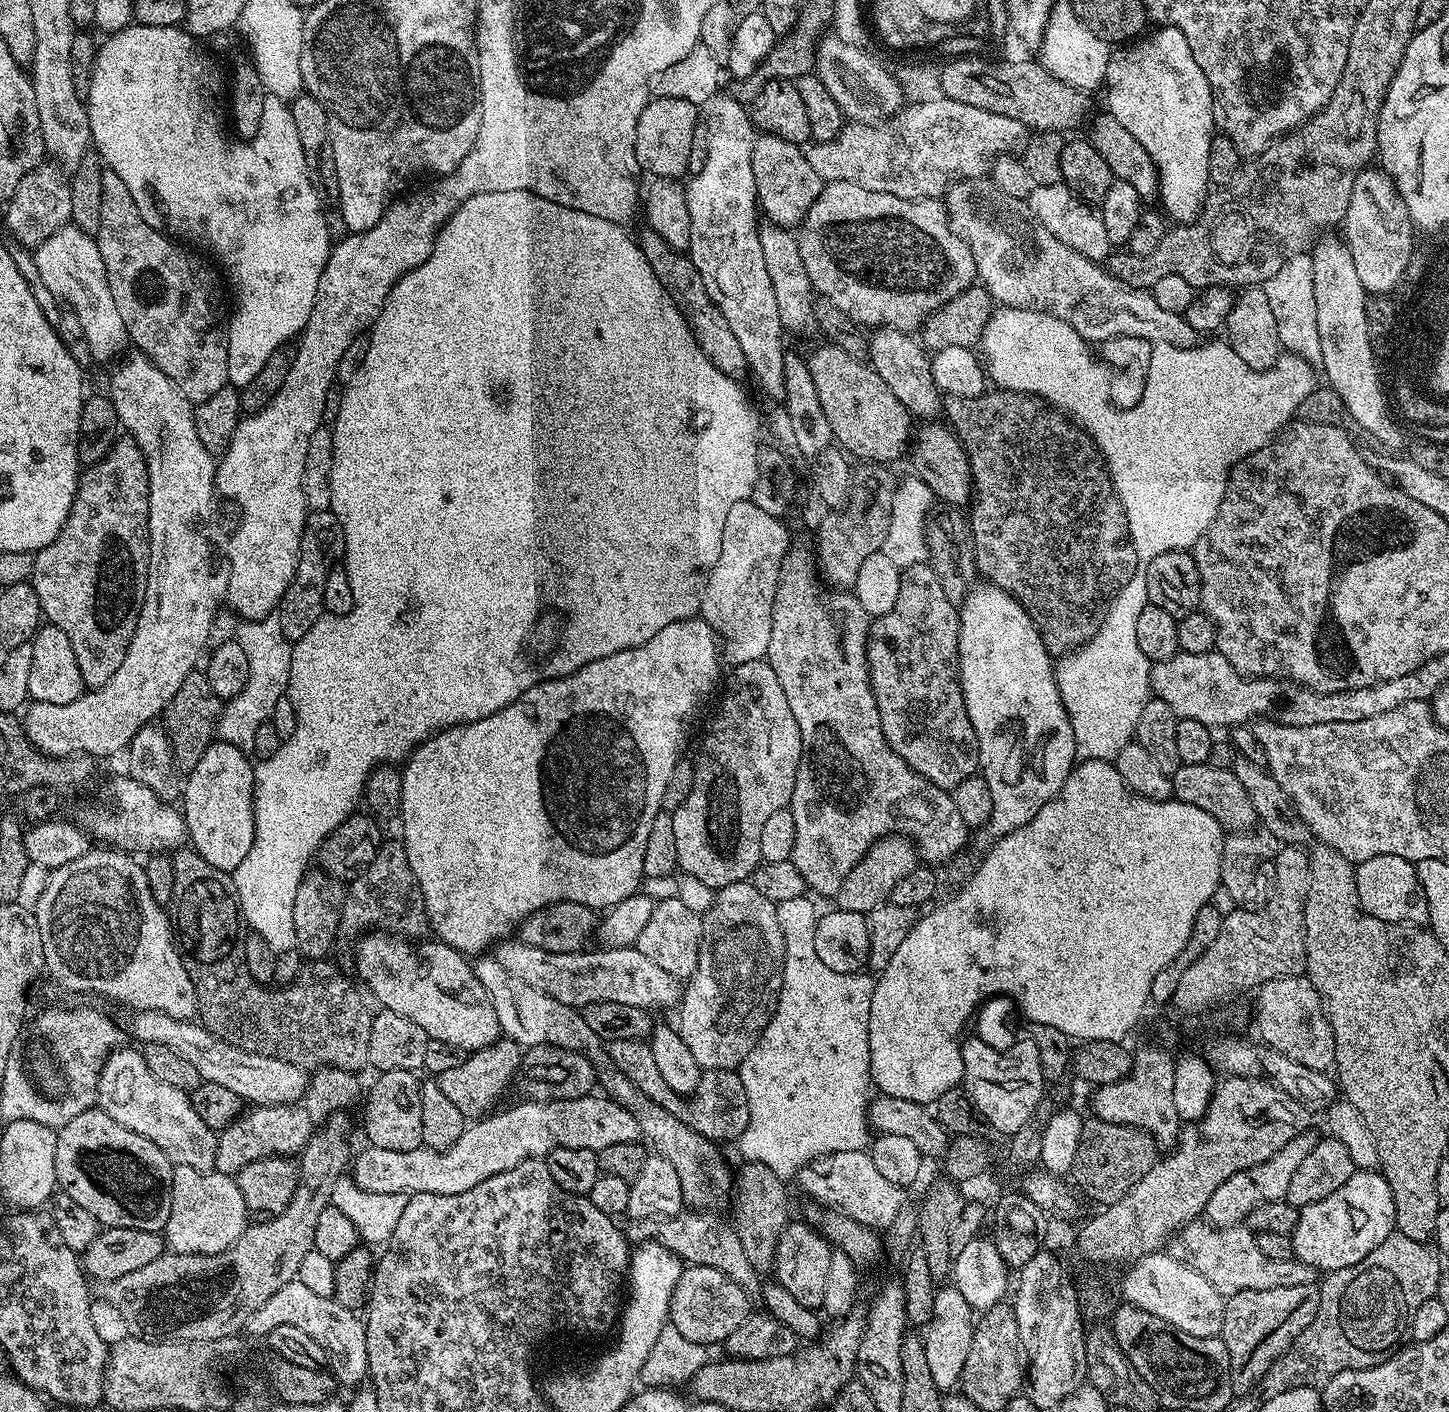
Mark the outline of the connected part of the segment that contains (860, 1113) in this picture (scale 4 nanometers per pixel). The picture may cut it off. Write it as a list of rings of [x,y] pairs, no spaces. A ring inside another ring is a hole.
[[[807,895],[798,898],[787,899],[786,902],[776,905],[778,922],[784,927],[784,973],[782,974],[782,986],[780,987],[780,998],[776,1002],[776,1009],[772,1012],[770,1022],[766,1030],[758,1038],[754,1050],[746,1054],[746,1058],[739,1066],[739,1074],[742,1078],[742,1086],[746,1086],[746,1098],[750,1106],[750,1122],[746,1130],[740,1135],[738,1147],[744,1155],[745,1161],[753,1160],[762,1162],[762,1166],[770,1166],[774,1174],[778,1174],[781,1180],[788,1182],[811,1162],[817,1160],[819,1156],[825,1156],[831,1152],[841,1152],[842,1150],[865,1151],[870,1144],[870,1135],[868,1136],[868,1124],[870,1128],[870,1095],[868,1088],[873,1087],[872,1071],[870,1070],[870,1042],[868,1041],[868,1027],[870,1026],[870,998],[874,998],[875,979],[867,971],[851,972],[850,974],[838,974],[830,970],[818,958],[817,951],[814,950],[814,930],[818,919],[818,911],[812,905]]]

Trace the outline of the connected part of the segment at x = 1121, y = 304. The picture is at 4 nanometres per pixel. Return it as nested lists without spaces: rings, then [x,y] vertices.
[[[991,178],[955,181],[943,197],[942,203],[948,210],[948,221],[950,222],[950,226],[958,234],[958,238],[962,238],[962,242],[966,242],[966,246],[970,246],[970,254],[974,254],[976,274],[979,283],[987,288],[988,293],[992,295],[993,301],[995,301],[997,305],[1006,308],[1035,308],[1037,312],[1048,312],[1051,316],[1056,316],[1060,320],[1065,320],[1074,330],[1078,330],[1078,334],[1082,339],[1096,346],[1102,345],[1105,340],[1118,338],[1119,336],[1146,339],[1153,346],[1158,344],[1173,344],[1179,348],[1190,348],[1197,343],[1198,333],[1188,325],[1185,317],[1181,315],[1181,313],[1162,310],[1162,306],[1158,306],[1155,295],[1153,295],[1149,289],[1132,288],[1128,284],[1123,284],[1117,276],[1113,276],[1112,273],[1108,271],[1107,267],[1101,266],[1097,261],[1086,258],[1082,254],[1078,254],[1078,250],[1070,250],[1070,246],[1062,246],[1062,242],[1058,242],[1058,238],[1054,238],[1054,234],[1050,234],[1050,230],[1043,228],[1041,224],[1033,218],[1025,201],[1019,200],[1018,198],[1010,198],[1010,194],[1002,194],[1002,190],[998,190],[998,186]]]

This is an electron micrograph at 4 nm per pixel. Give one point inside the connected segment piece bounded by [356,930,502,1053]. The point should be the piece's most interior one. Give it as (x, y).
(431, 984)

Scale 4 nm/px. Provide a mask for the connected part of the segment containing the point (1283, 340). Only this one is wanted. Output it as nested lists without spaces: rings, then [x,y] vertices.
[[[1294,255],[1282,266],[1273,278],[1265,280],[1263,285],[1266,298],[1278,324],[1278,336],[1281,347],[1299,359],[1319,357],[1321,344],[1318,338],[1317,303],[1314,299],[1313,264],[1311,255]]]

